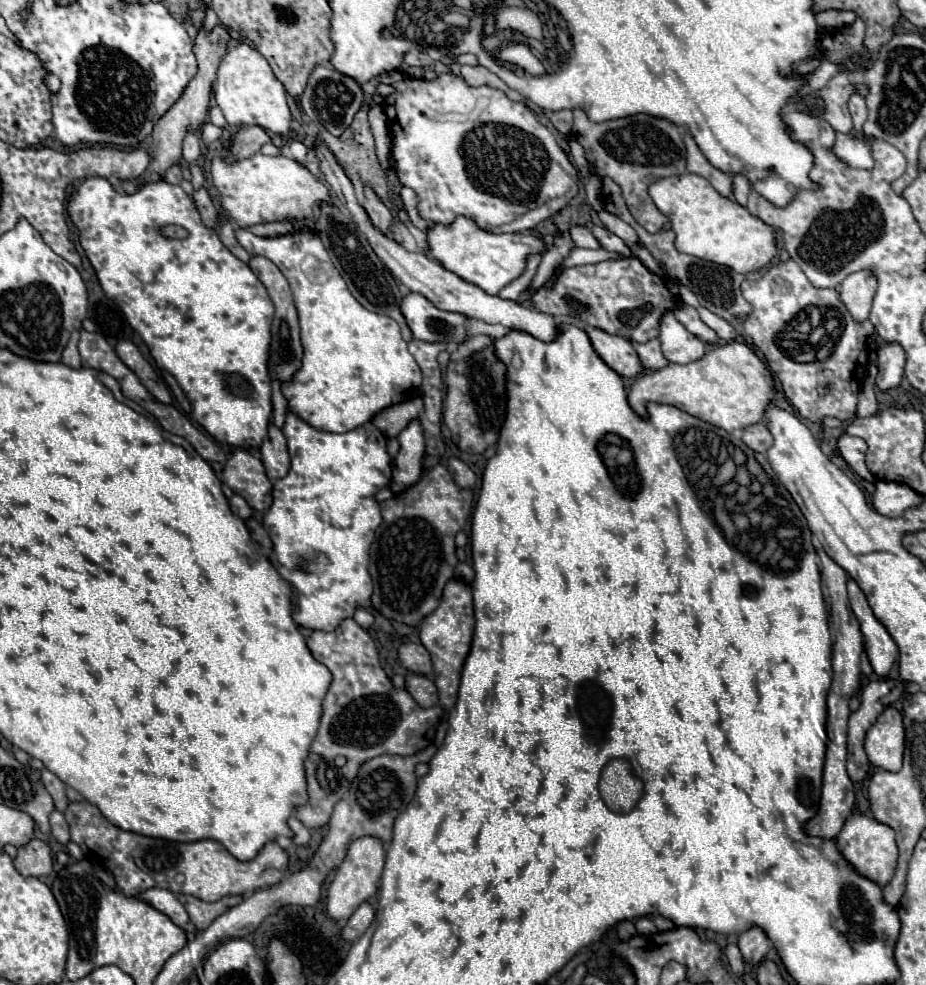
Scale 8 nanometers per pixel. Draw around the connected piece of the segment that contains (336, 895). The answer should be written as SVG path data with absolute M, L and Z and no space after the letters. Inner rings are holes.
M359 837L351 843L345 861L339 865L335 879L329 887L327 893L327 913L333 919L349 919L351 913L365 903L369 897L375 895L377 891L377 883L381 879L381 871L383 871L383 861L385 861L385 847L377 837Z

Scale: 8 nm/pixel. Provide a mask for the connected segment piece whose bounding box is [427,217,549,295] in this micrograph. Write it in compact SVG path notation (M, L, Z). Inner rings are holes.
M457 217L449 227L433 225L433 229L427 233L427 241L433 257L443 263L445 269L481 287L489 295L497 295L507 283L521 277L529 255L545 253L549 249L543 237L533 233L489 233L479 229L479 225L467 217Z

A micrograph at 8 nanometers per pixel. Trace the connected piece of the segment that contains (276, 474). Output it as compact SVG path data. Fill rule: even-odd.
M273 423L269 425L269 437L261 445L261 461L267 469L267 477L273 481L285 477L289 471L289 453L285 435Z

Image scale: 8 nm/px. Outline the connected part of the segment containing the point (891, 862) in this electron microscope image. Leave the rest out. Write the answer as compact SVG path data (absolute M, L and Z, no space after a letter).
M853 811L849 819L845 821L841 833L837 835L839 851L845 855L845 859L865 877L879 883L881 887L887 885L895 873L897 867L897 845L895 845L895 831L889 825L883 825L875 821L873 817L867 817L859 811Z

